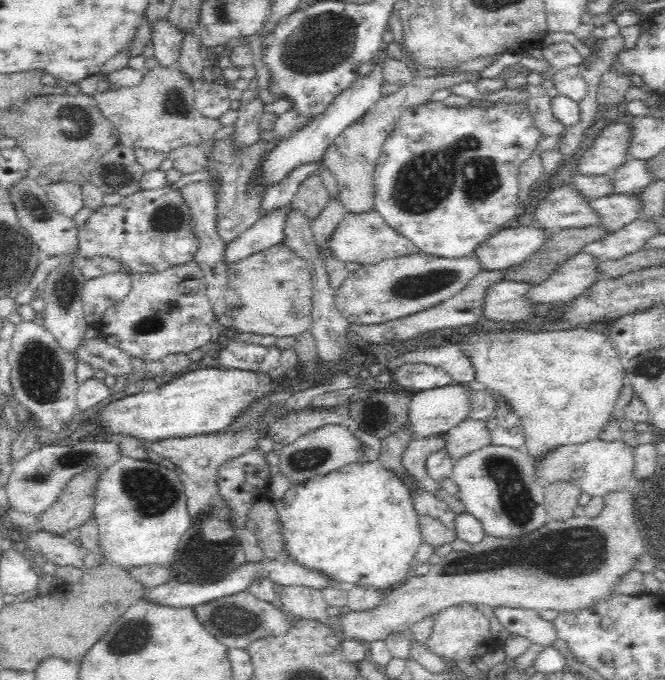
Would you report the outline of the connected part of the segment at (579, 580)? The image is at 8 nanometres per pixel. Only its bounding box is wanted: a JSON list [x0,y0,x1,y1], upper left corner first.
[338,484,643,644]

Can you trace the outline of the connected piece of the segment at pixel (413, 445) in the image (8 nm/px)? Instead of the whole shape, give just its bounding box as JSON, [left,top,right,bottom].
[402,433,446,494]

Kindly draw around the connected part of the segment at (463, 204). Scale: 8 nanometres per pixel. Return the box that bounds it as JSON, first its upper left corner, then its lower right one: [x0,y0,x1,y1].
[373,100,548,258]

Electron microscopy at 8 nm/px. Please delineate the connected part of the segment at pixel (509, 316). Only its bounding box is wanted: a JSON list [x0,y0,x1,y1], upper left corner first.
[482,280,533,322]

